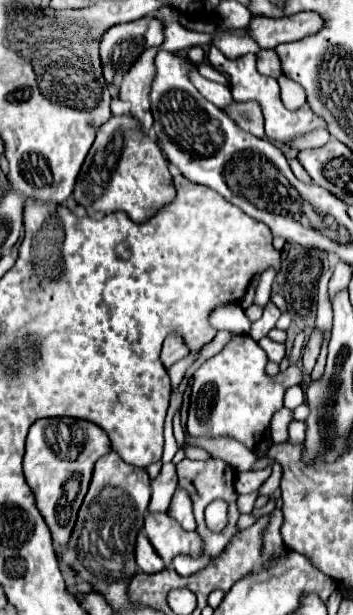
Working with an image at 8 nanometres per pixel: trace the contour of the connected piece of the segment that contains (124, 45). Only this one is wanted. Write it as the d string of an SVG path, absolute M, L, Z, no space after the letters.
M145 16L135 22L117 24L103 34L101 40L101 62L103 76L107 82L115 80L115 74L123 74L131 68L137 56L151 46L163 44L161 20L157 16Z

